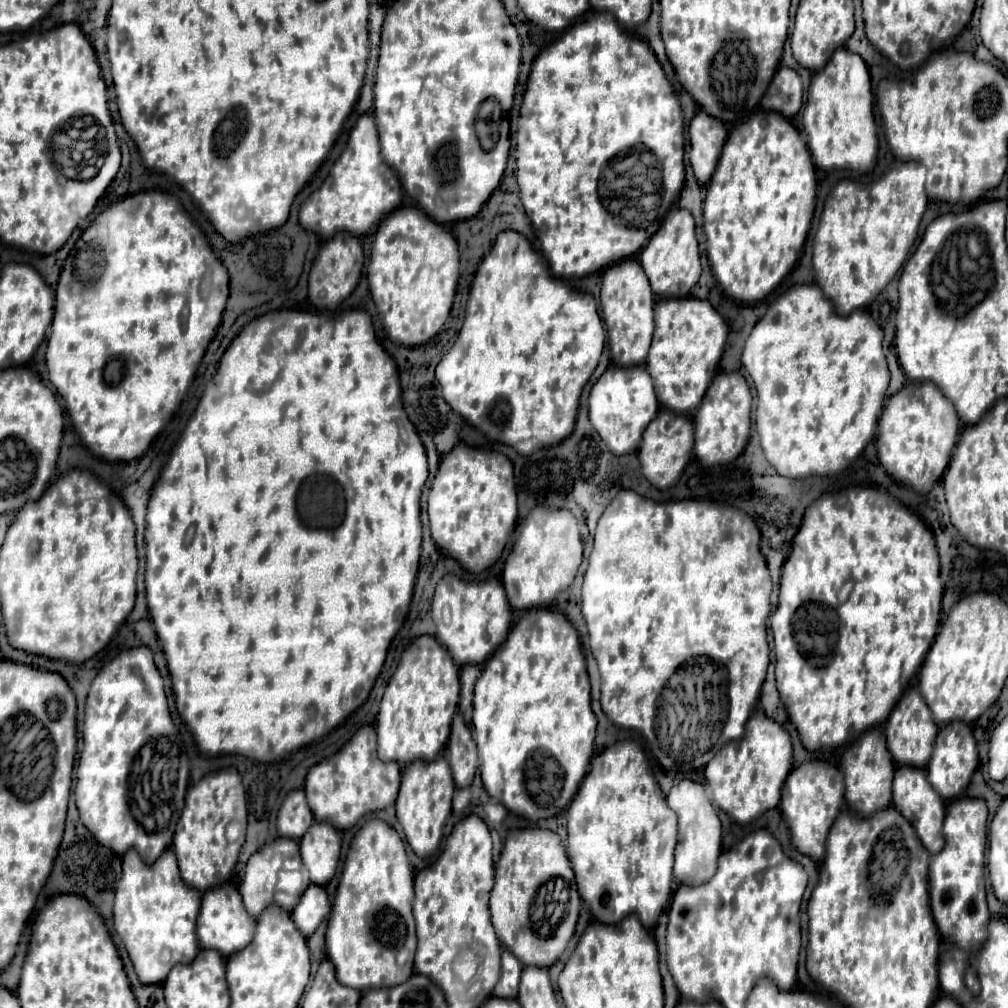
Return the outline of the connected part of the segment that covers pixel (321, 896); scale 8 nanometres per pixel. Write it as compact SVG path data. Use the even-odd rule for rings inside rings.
M312 884L300 898L296 912L292 912L292 920L296 928L308 938L316 932L316 928L326 920L330 914L330 900L324 888Z

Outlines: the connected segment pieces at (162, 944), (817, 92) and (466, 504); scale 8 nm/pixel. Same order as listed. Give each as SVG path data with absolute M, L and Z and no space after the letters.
M172 850L164 852L164 856L160 856L160 860L152 864L152 868L148 868L136 852L128 852L128 856L122 858L122 878L116 886L116 900L114 900L114 928L128 950L128 956L132 960L140 984L160 984L166 980L174 964L190 964L196 958L200 950L196 940L198 912L200 912L200 892L192 892L192 888L182 884L176 856Z
M838 48L836 56L824 66L824 72L812 76L802 130L814 164L820 170L852 170L870 174L876 166L878 136L872 112L872 82L864 60L858 54Z
M456 448L440 462L428 494L430 532L438 550L460 562L472 574L490 568L504 552L518 520L513 466L504 454L476 448Z

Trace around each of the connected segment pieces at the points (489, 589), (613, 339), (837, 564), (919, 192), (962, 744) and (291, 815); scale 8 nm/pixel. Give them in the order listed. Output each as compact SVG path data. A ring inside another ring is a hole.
M444 576L434 592L432 618L436 624L436 640L448 648L458 666L484 664L500 644L504 644L512 610L508 608L508 598L504 596L504 586L490 578L484 582L464 582L456 576Z
M634 258L622 260L620 264L614 264L612 268L608 268L608 272L602 274L600 304L602 304L604 324L608 330L612 362L616 366L628 368L646 362L646 354L654 334L654 320L652 320L654 302L656 298L648 288L648 278L644 276L644 272L640 272L640 264Z
M854 488L848 490L850 496L832 496L824 494L818 498L804 514L800 532L796 534L796 540L792 542L792 554L788 556L782 578L780 578L780 602L776 608L776 614L772 616L772 632L774 632L774 652L776 652L776 684L780 700L796 726L802 746L808 752L816 752L820 748L838 748L852 742L852 738L858 738L868 728L882 724L888 720L890 712L898 704L904 688L908 682L916 676L920 670L928 648L932 646L932 640L938 630L940 622L940 602L942 602L942 580L940 580L940 562L938 552L934 544L932 532L924 526L924 522L908 512L900 502L896 502L890 494L876 488Z
M898 160L894 168L886 172L886 176L882 176L874 184L856 184L850 180L842 180L830 192L822 218L820 218L816 238L814 238L812 262L814 262L814 272L816 272L816 284L824 290L826 298L834 304L840 316L848 316L850 312L858 308L870 306L874 298L886 288L886 284L902 268L918 236L918 226L928 204L924 178L926 178L924 168L920 168L918 164L900 164Z
M952 722L940 728L940 736L936 738L936 752L932 754L932 760L928 762L926 768L926 776L936 794L940 794L940 798L944 800L960 798L966 786L970 784L970 778L976 772L976 768L978 768L978 748L972 736L972 728L964 722Z
M294 790L286 796L280 812L278 812L278 834L282 838L302 840L302 836L308 832L308 828L314 824L314 816L306 804L304 790Z

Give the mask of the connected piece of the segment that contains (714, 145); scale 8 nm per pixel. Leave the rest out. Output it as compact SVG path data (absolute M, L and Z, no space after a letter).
M698 112L690 124L690 164L694 168L696 180L706 186L716 170L722 146L728 138L728 130L720 120L712 120L712 116L704 116Z

